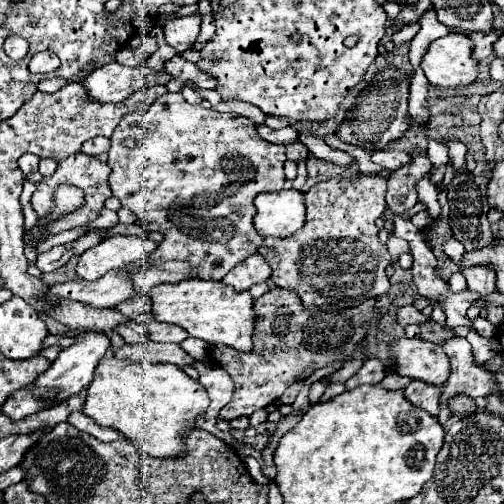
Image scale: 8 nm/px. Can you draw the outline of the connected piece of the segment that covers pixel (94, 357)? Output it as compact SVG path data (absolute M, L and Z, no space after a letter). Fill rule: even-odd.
M94 331L84 333L84 335L78 337L78 341L74 345L66 347L64 353L60 353L58 359L52 363L52 367L44 375L40 373L40 377L36 377L36 381L32 385L34 387L40 387L40 389L56 389L58 393L52 399L48 399L48 401L50 401L50 405L58 405L64 399L80 393L82 389L86 389L90 385L94 367L104 357L104 353L106 353L108 347L110 347L110 339L104 333L94 333Z

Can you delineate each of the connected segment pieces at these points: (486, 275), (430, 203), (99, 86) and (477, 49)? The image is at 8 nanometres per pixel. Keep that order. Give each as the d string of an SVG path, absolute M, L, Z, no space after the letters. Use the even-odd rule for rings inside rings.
M468 267L462 271L468 281L468 289L486 297L496 291L496 273L490 267Z
M424 175L418 183L416 183L416 193L422 205L426 205L426 213L436 219L436 215L440 213L440 205L438 205L438 191L434 187L434 183L430 181L430 175Z
M110 61L108 65L102 65L94 73L90 73L82 83L92 101L116 103L140 89L166 85L168 81L170 81L168 73L154 73L146 65L124 67L116 61Z
M492 31L492 33L470 33L470 39L474 41L474 59L476 59L478 63L492 55L492 41L496 41L500 35L502 35L502 31Z

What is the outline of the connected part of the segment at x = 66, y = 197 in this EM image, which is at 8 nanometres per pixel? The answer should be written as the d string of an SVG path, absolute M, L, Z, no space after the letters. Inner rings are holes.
M60 185L56 189L56 209L52 213L52 217L60 217L62 213L70 213L74 209L78 209L80 205L84 205L84 193L80 193L80 189L72 187L72 185Z

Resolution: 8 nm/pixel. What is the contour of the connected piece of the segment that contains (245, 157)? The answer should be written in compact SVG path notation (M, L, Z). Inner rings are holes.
M166 93L160 99L156 99L144 113L128 113L122 117L122 121L116 125L112 137L110 137L112 145L108 151L108 167L112 169L110 173L110 189L112 195L118 197L122 201L124 207L130 207L136 215L138 215L138 223L144 229L152 229L152 231L160 231L164 235L164 241L158 245L158 249L152 253L150 261L154 263L166 263L166 261L188 261L192 265L192 277L198 279L222 279L236 263L244 261L244 257L252 255L258 251L258 247L262 245L264 237L260 237L252 225L252 217L256 213L254 207L254 197L262 191L280 191L284 187L284 161L286 161L286 153L284 147L280 145L272 145L268 141L264 141L258 133L254 123L248 117L242 115L234 115L234 113L218 113L214 109L204 109L200 105L190 105L184 101L184 97L180 93ZM128 139L136 139L138 145L136 147L126 147L124 141Z

